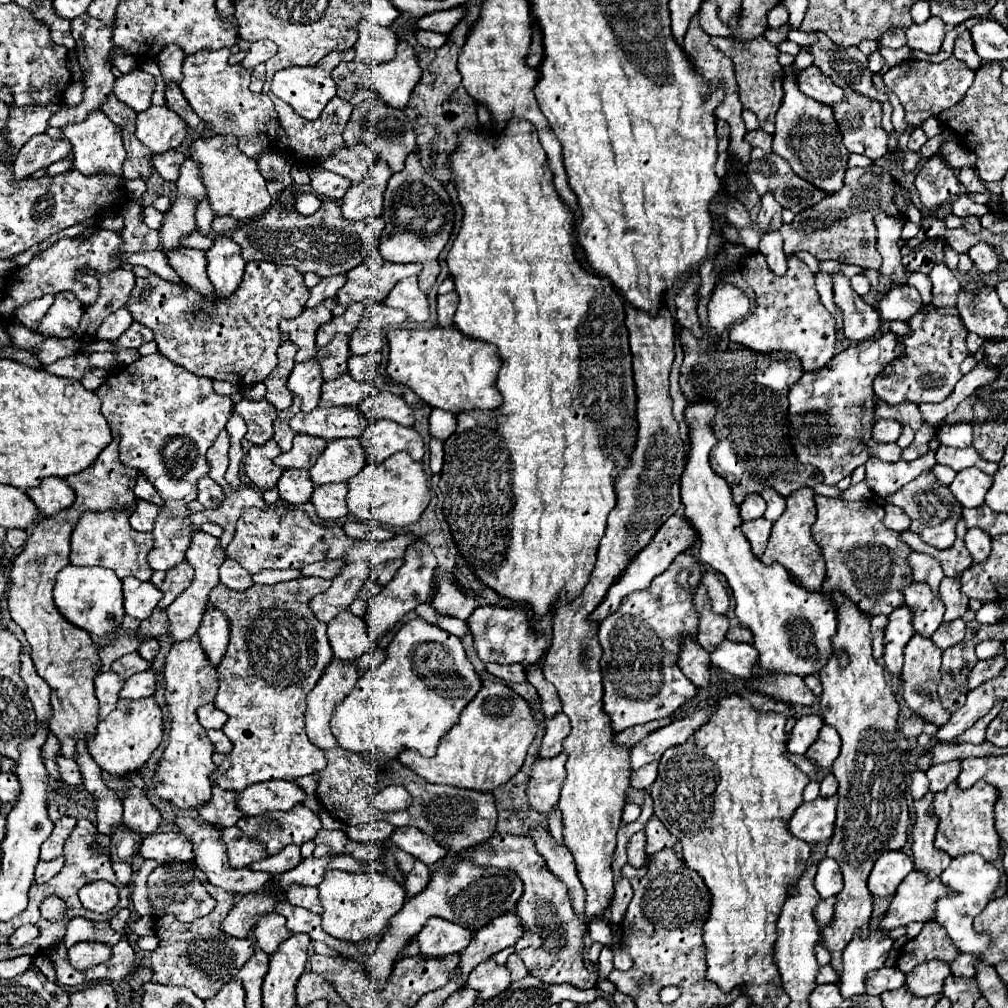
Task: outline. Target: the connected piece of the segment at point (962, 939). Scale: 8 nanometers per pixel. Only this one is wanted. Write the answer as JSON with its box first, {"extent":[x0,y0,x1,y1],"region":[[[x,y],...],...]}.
{"extent":[935,853,1001,957],"region":[[[975,853],[955,857],[951,861],[951,865],[941,873],[943,885],[953,889],[953,895],[947,895],[935,903],[935,921],[947,929],[949,937],[953,939],[957,949],[961,949],[963,953],[973,953],[973,955],[981,957],[993,943],[987,933],[977,933],[973,929],[973,919],[991,901],[995,889],[999,887],[999,879],[1001,879],[999,869]]]}

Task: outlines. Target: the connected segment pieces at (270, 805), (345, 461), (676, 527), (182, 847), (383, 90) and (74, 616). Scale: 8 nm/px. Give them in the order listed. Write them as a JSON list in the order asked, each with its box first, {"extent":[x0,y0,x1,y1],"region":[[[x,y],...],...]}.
[{"extent":[237,781,305,815],"region":[[[265,781],[249,785],[247,789],[237,793],[237,809],[245,815],[259,815],[265,811],[289,811],[293,805],[303,803],[305,793],[293,781]]]},{"extent":[311,439,365,485],"region":[[[333,439],[311,467],[315,485],[345,483],[365,467],[365,451],[359,439]]]},{"extent":[589,515,697,625],"region":[[[677,515],[669,517],[669,519],[661,525],[661,529],[653,535],[653,539],[645,545],[645,549],[641,549],[641,553],[637,553],[635,559],[627,565],[625,573],[611,585],[609,593],[605,595],[605,599],[603,599],[603,601],[599,603],[599,607],[589,615],[589,621],[595,623],[595,625],[599,625],[601,619],[607,619],[609,615],[613,615],[613,613],[621,607],[621,601],[623,601],[625,595],[629,595],[629,593],[633,593],[633,591],[637,591],[637,589],[647,589],[649,583],[651,583],[651,579],[657,577],[659,573],[663,573],[663,571],[669,567],[669,563],[673,561],[673,557],[675,557],[677,553],[685,551],[685,549],[695,541],[695,535],[697,535],[695,529],[691,529],[691,525],[689,525],[687,521],[683,521],[683,519],[677,517]]]},{"extent":[139,833,193,863],"region":[[[153,833],[143,839],[139,855],[145,859],[155,859],[159,863],[167,861],[193,861],[193,843],[183,837],[183,833]]]},{"extent":[363,41,421,109],"region":[[[401,41],[397,45],[395,59],[371,67],[363,77],[365,85],[369,89],[375,89],[381,99],[393,109],[403,109],[407,105],[409,95],[419,79],[421,67],[417,65],[415,51],[407,41]]]},{"extent":[55,565,123,637],"region":[[[67,565],[57,573],[55,583],[55,605],[73,625],[85,629],[95,637],[107,637],[109,633],[119,631],[119,623],[123,619],[123,593],[121,579],[115,571],[107,567],[75,567]]]}]

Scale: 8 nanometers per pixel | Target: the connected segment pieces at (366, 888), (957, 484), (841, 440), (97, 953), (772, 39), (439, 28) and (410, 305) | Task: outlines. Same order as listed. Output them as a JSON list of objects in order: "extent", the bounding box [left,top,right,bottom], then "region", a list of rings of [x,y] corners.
[{"extent":[317,871,405,943],"region":[[[329,871],[323,883],[317,887],[319,899],[323,905],[323,929],[335,937],[349,943],[359,943],[363,939],[381,935],[389,919],[401,911],[405,903],[405,889],[397,885],[383,873],[347,873],[347,871]]]},{"extent":[949,467,993,507],"region":[[[969,467],[969,469],[963,469],[957,473],[957,477],[949,485],[949,489],[963,507],[979,507],[979,505],[983,505],[985,493],[989,491],[991,483],[993,483],[993,477],[985,475],[983,471],[975,469],[975,467]]]},{"extent":[789,331,903,485],"region":[[[891,331],[873,341],[851,343],[843,353],[833,357],[825,369],[805,373],[789,389],[789,437],[797,459],[815,465],[827,485],[837,485],[839,479],[851,475],[855,467],[867,461],[867,455],[881,457],[881,461],[899,461],[903,449],[897,443],[875,443],[871,439],[873,425],[873,377],[901,355],[897,335]]]},{"extent":[69,941,111,971],"region":[[[83,941],[69,949],[69,963],[79,971],[93,969],[99,963],[105,963],[109,957],[111,957],[111,947],[101,943]]]},{"extent":[765,23,791,45],"region":[[[789,23],[781,25],[779,29],[767,29],[767,33],[765,33],[765,39],[767,39],[769,43],[773,43],[773,45],[779,45],[783,39],[787,39],[787,33],[789,33],[789,29],[791,29],[791,25],[789,25]]]},{"extent":[417,9,461,33],"region":[[[449,9],[449,11],[435,11],[429,15],[423,15],[417,21],[417,29],[423,31],[435,31],[435,33],[449,33],[449,29],[453,25],[457,25],[457,21],[461,19],[461,11],[459,9]]]},{"extent":[383,277,429,321],"region":[[[409,277],[399,281],[391,293],[387,295],[387,299],[383,301],[387,307],[395,307],[395,309],[403,309],[407,311],[409,321],[427,321],[429,317],[429,303],[427,303],[427,295],[417,287],[417,277]]]}]

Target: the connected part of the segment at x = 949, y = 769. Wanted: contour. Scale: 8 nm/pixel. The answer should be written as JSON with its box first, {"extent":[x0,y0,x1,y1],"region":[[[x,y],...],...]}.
{"extent":[927,761,959,793],"region":[[[949,761],[949,763],[939,763],[939,765],[931,765],[927,769],[927,777],[931,781],[931,793],[939,793],[939,791],[945,791],[955,779],[957,779],[957,769],[959,761]]]}

